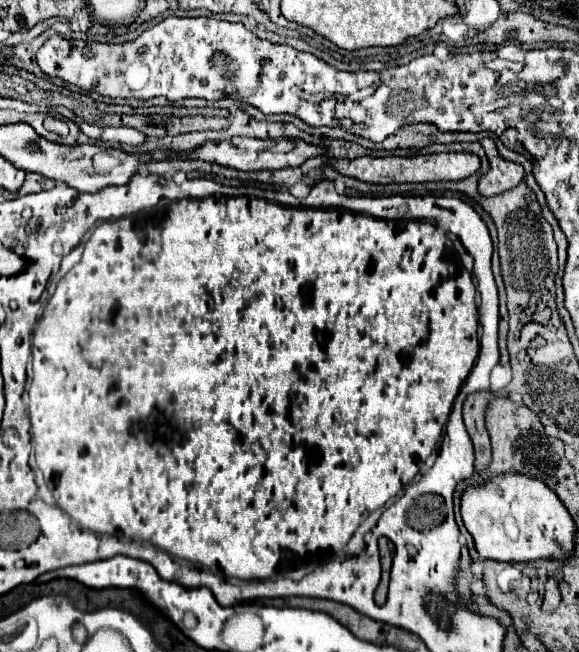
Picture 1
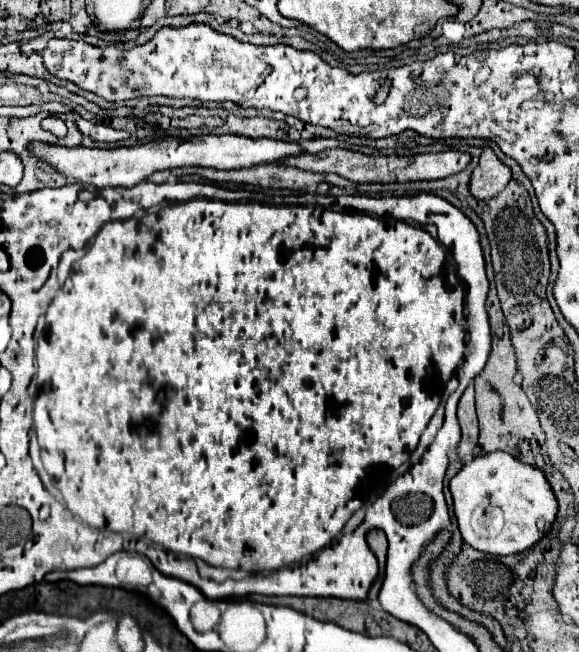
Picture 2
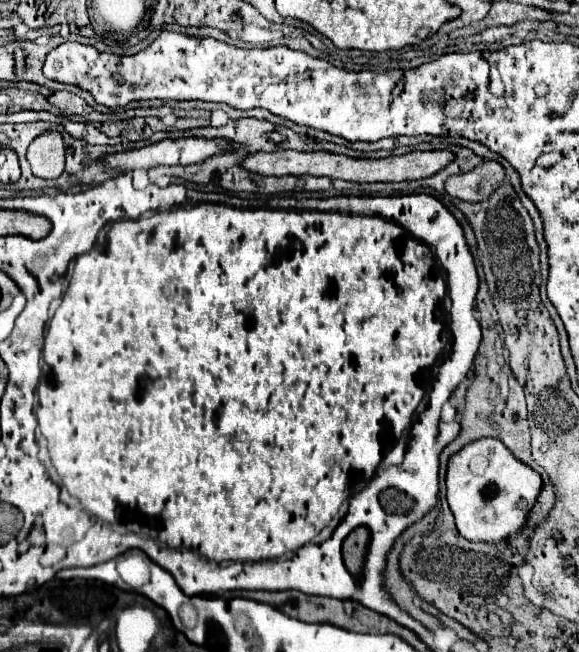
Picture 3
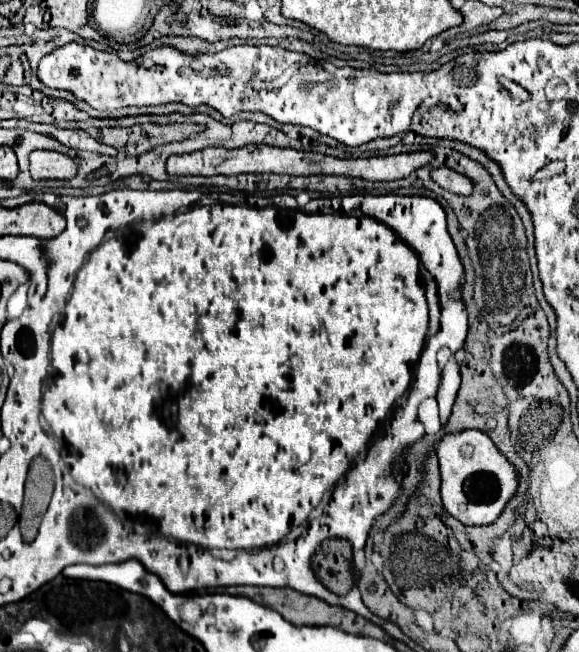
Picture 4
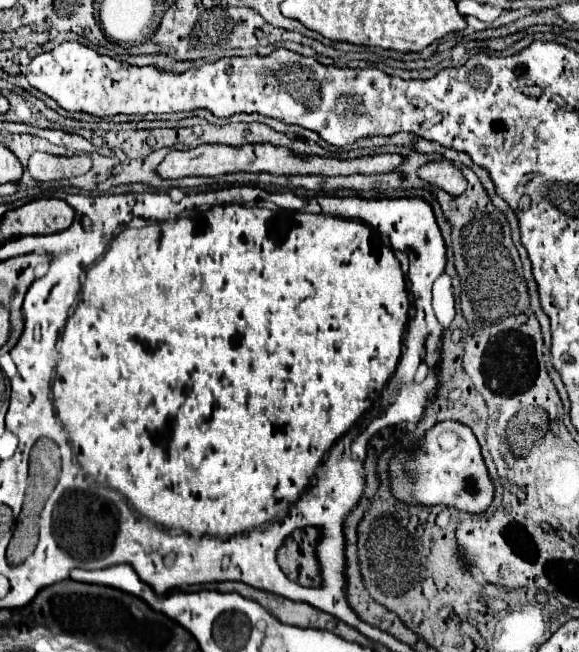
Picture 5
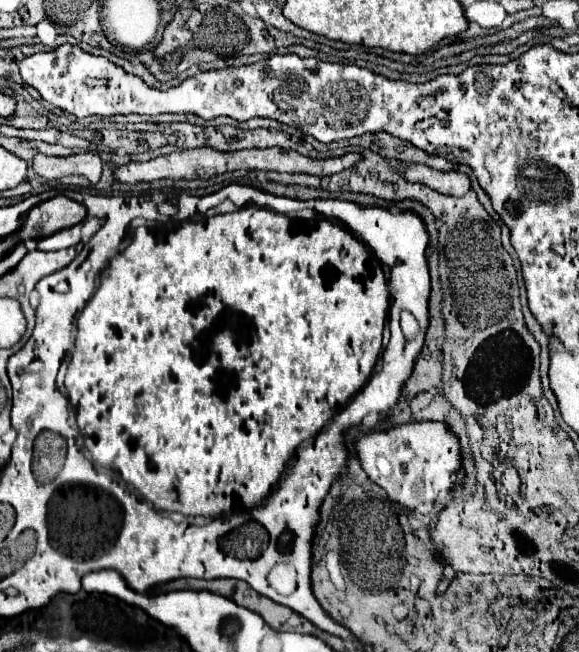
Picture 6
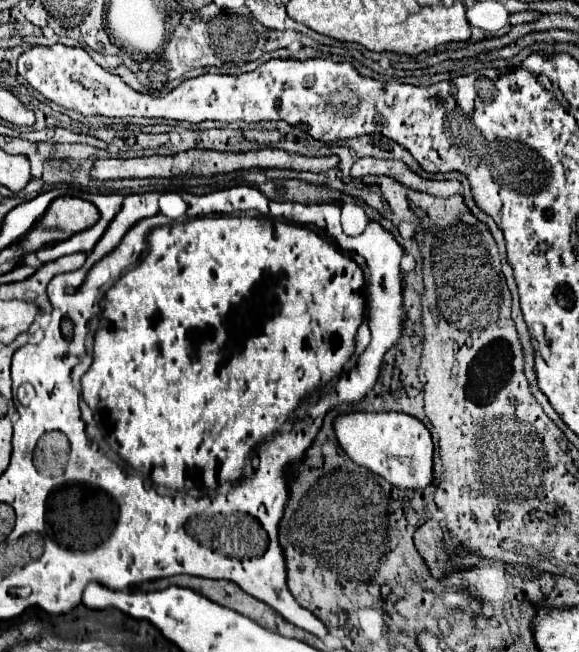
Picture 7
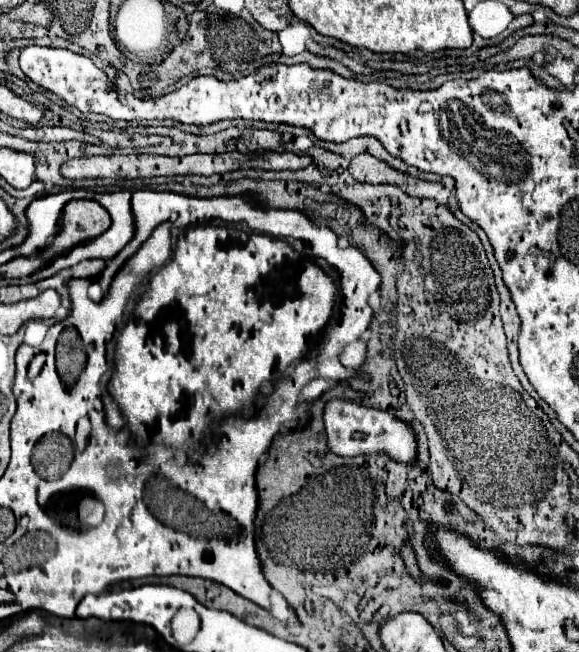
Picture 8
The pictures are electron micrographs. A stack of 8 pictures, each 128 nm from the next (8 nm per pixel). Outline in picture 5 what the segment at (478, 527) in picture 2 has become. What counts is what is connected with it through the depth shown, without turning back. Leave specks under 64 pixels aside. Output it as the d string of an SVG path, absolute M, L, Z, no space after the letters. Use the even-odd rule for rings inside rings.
M438 422L426 430L414 450L396 450L390 458L388 476L392 496L406 506L444 504L470 514L482 514L490 506L494 494L476 436L460 422Z

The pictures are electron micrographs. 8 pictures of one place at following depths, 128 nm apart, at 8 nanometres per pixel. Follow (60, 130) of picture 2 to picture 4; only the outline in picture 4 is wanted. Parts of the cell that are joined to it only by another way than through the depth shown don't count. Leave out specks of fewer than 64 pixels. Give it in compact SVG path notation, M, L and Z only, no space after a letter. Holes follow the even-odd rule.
M34 150L30 154L30 174L34 180L70 180L76 176L76 164L70 156Z

